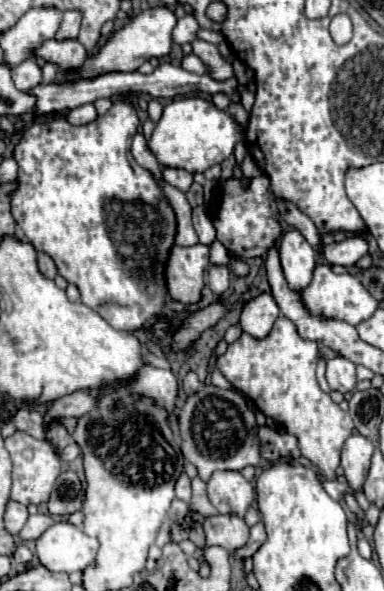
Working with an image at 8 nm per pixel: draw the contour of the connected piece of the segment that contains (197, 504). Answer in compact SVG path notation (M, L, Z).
M194 477L191 480L192 488L192 503L190 511L198 511L202 516L208 517L208 515L216 515L216 509L212 507L207 497L207 485L200 479L200 477Z

